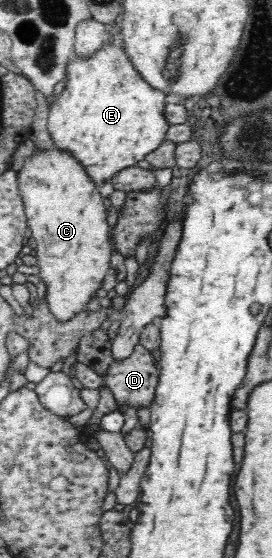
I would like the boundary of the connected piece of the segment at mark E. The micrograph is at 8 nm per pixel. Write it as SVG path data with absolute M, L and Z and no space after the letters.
M113 39L96 49L92 55L73 53L66 68L66 83L60 96L51 103L47 127L57 147L67 149L82 162L91 180L98 184L110 180L116 171L136 166L148 153L166 140L169 126L164 116L166 93L154 89L136 71L121 40Z

